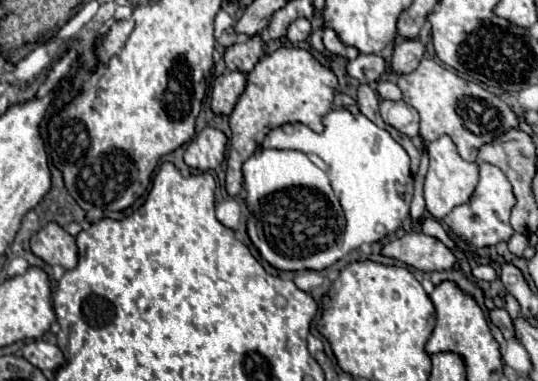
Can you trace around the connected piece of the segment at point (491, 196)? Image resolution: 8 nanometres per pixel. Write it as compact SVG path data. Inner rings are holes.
M481 163L479 165L479 185L471 197L469 203L461 205L467 207L467 211L459 211L461 207L457 207L455 213L449 213L445 217L445 223L459 235L463 237L467 243L475 245L475 247L487 247L487 245L497 245L501 241L509 241L513 237L513 229L509 225L509 213L515 205L515 195L511 189L509 179L505 177L505 173L501 169L497 169L495 165L489 163Z

